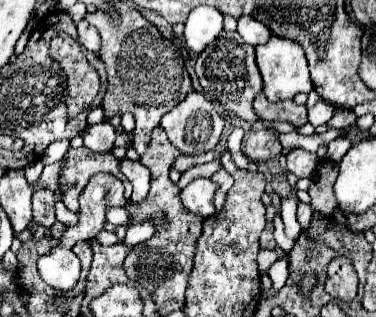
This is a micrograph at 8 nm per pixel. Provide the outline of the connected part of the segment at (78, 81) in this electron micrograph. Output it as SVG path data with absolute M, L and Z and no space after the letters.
M60 34L50 44L50 54L66 74L68 82L67 112L76 116L90 106L92 98L98 94L100 80L96 70L86 62L78 42L68 34Z

